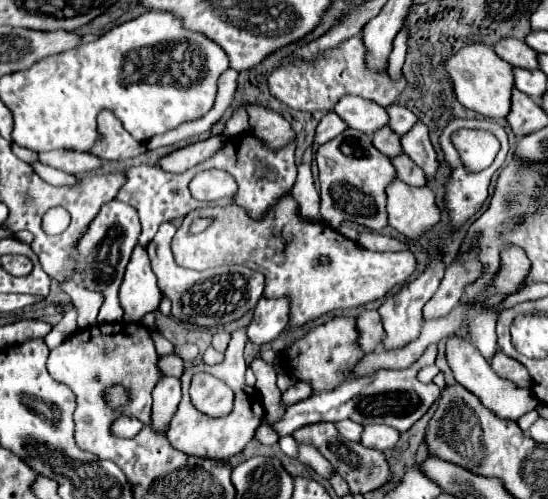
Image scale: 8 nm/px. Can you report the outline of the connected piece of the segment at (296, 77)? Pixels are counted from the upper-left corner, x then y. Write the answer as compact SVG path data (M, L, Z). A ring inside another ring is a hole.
M353 36L347 42L343 42L335 48L329 48L313 64L297 58L297 60L289 62L287 66L277 68L269 76L271 94L277 100L285 102L287 106L291 106L295 110L305 110L305 112L315 112L315 110L329 112L347 94L373 100L381 106L389 106L395 102L395 98L399 96L399 92L403 88L405 88L403 78L399 82L393 82L387 72L383 72L383 76L367 76L367 72L363 72L363 42L359 40L359 36ZM377 96L381 96L381 98L377 98Z

